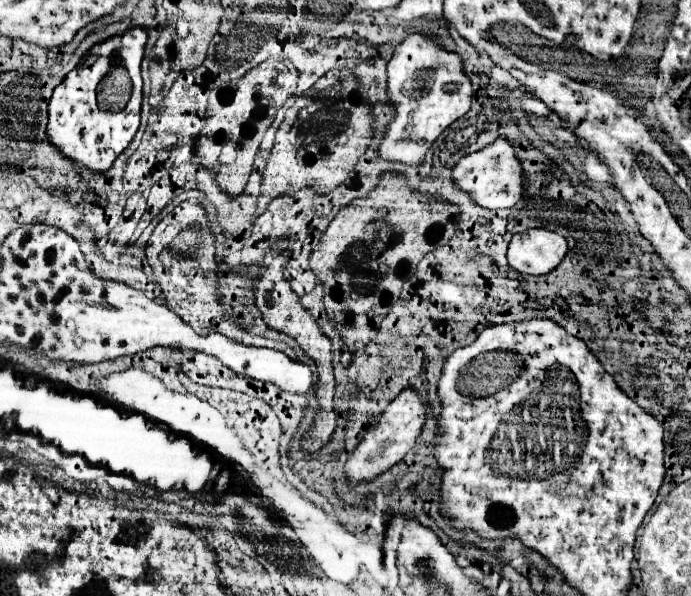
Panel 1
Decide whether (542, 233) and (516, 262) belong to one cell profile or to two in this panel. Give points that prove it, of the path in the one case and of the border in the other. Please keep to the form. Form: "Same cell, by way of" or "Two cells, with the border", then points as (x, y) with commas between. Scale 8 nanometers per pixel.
Same cell, by way of (528, 249)

